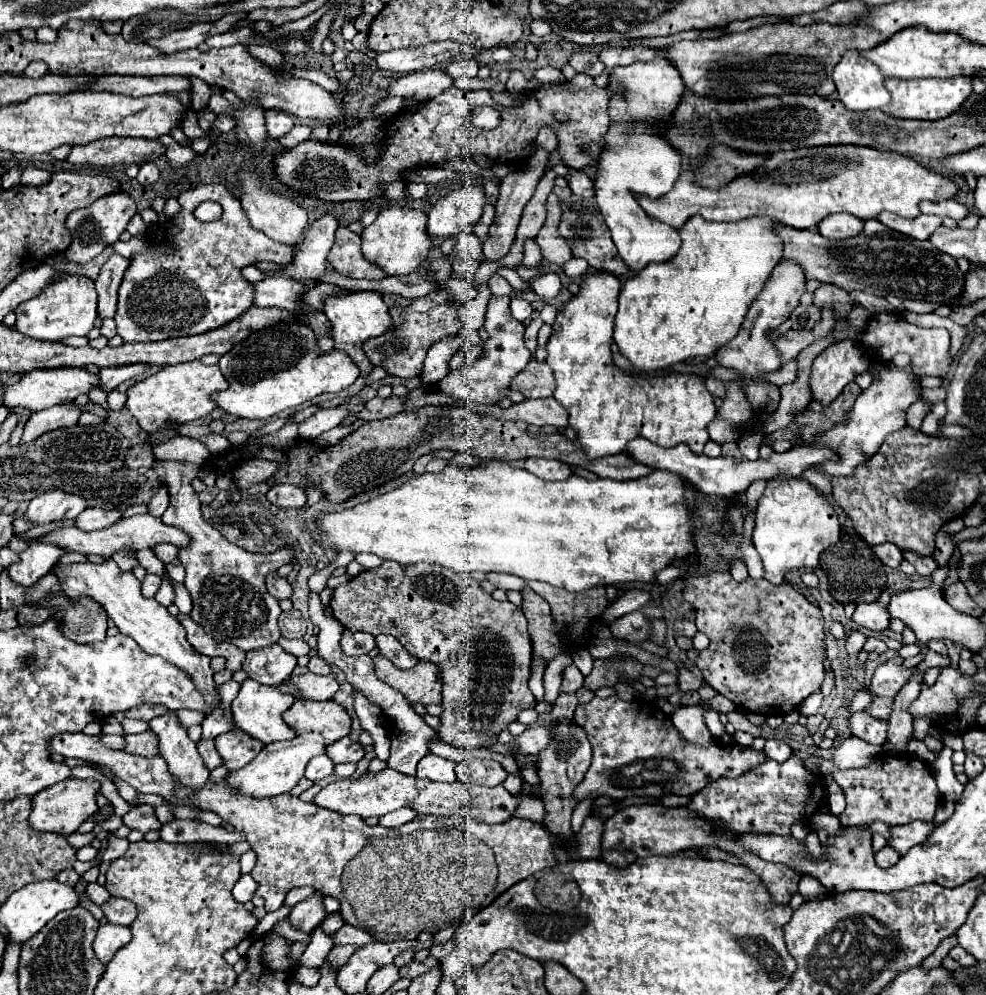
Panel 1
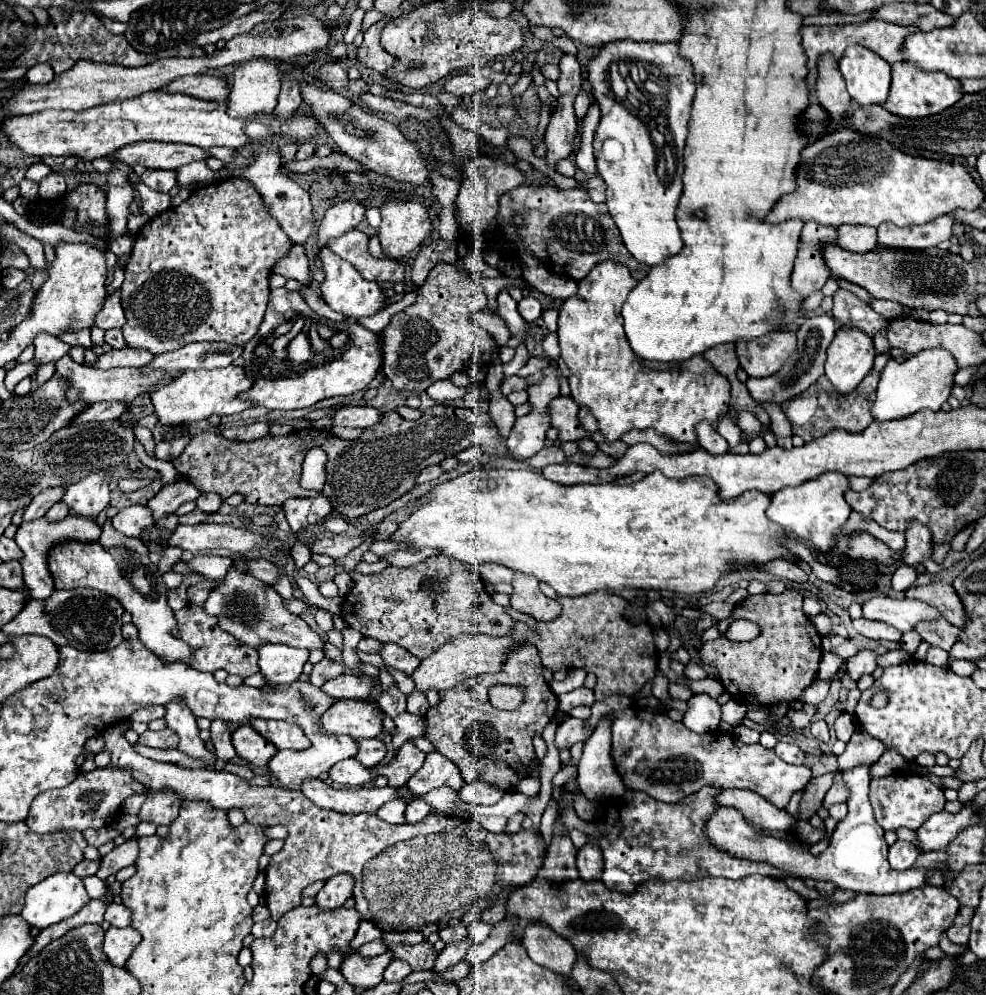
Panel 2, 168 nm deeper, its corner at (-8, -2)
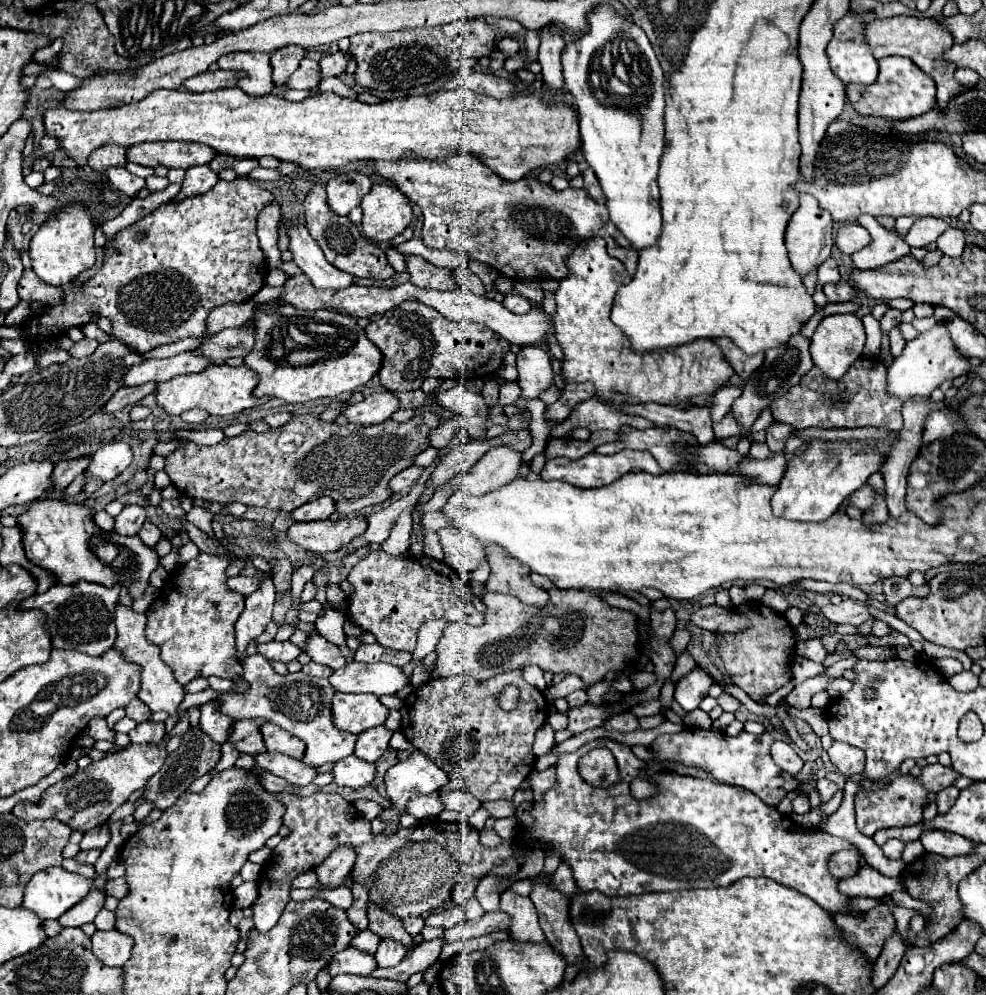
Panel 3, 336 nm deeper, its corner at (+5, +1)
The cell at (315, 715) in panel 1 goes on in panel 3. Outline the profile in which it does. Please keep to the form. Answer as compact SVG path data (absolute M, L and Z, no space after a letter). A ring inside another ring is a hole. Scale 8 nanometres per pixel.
M340 694L332 698L332 722L342 728L374 728L382 726L388 708L378 702L376 694Z

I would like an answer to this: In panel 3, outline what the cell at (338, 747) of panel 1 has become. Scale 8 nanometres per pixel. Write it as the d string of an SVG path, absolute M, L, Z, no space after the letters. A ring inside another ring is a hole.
M384 726L364 730L358 734L354 754L366 762L376 762L386 752L390 738L392 738L392 732Z

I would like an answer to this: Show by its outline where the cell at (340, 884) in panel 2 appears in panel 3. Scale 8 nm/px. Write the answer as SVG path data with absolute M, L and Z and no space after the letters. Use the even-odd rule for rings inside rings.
M342 846L338 850L334 850L318 868L318 882L322 884L322 888L338 888L342 886L344 878L348 876L348 872L352 870L356 860L356 854L350 846Z

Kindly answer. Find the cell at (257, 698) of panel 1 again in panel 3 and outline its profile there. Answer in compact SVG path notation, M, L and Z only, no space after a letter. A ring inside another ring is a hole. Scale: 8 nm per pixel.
M264 722L260 728L262 736L264 736L264 744L270 752L280 752L292 758L302 758L304 754L304 742L288 732L284 732L280 726L272 724L272 722Z

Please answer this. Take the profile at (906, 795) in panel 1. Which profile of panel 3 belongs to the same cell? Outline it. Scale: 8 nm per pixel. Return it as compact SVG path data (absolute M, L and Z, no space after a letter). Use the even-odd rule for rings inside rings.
M898 776L878 790L860 790L856 794L856 826L864 836L874 836L882 828L914 826L922 820L928 790L914 776Z

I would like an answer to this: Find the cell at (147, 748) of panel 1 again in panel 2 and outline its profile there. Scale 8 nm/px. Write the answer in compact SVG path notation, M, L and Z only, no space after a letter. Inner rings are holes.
M171 729L163 731L145 731L139 735L139 743L155 749L173 749L177 747L177 733Z

